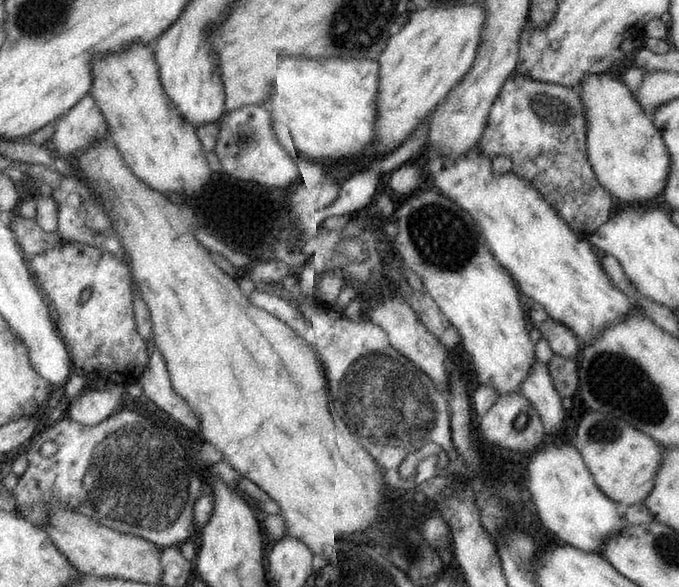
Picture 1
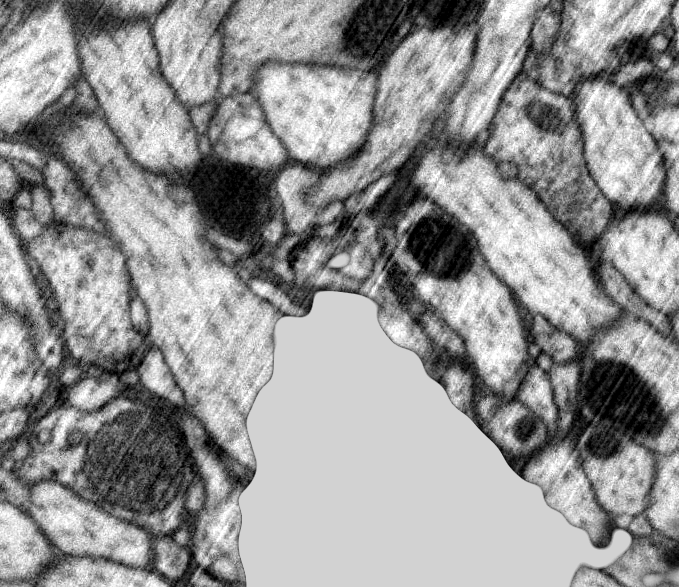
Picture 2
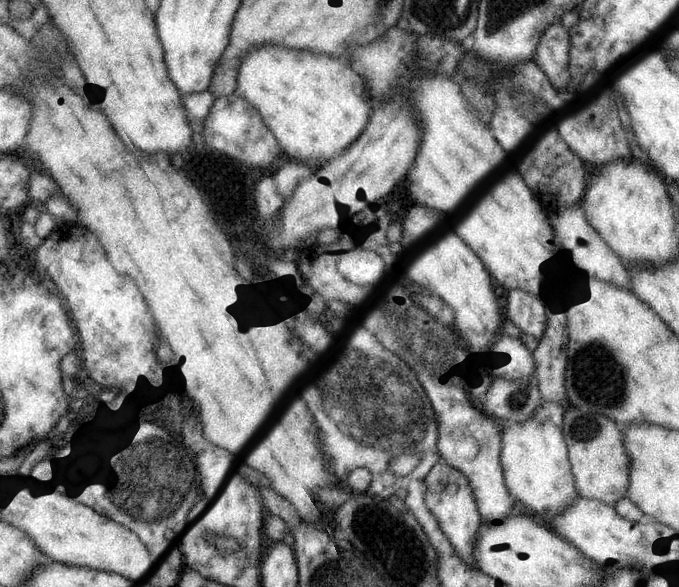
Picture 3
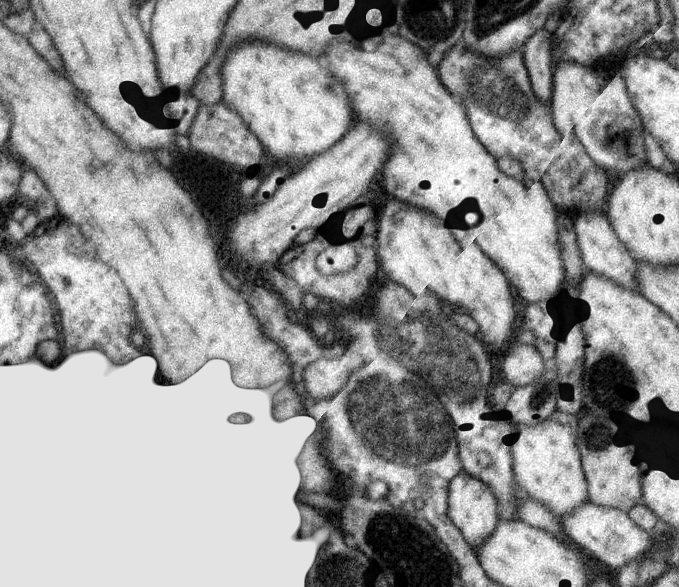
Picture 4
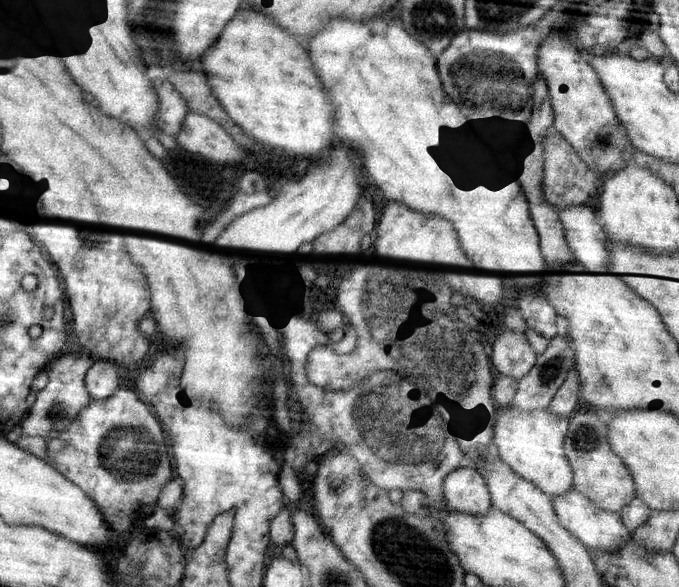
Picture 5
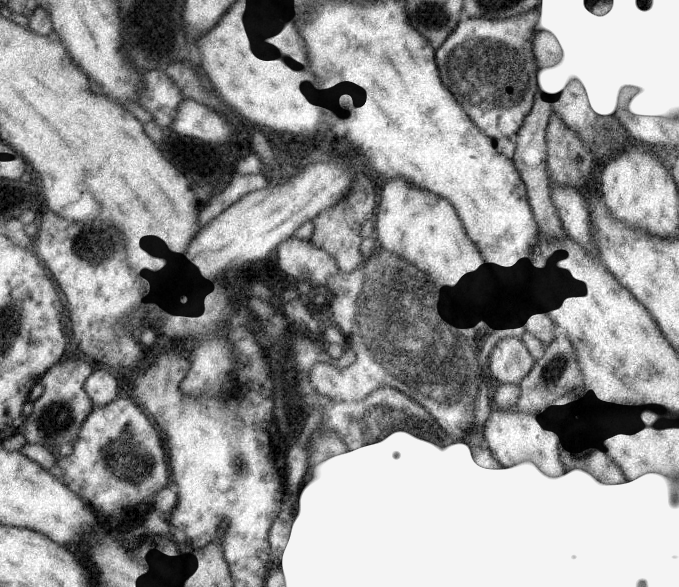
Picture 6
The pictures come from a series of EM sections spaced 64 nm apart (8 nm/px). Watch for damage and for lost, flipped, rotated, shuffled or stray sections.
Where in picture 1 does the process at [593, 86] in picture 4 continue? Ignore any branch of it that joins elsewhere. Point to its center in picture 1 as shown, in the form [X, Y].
[628, 156]

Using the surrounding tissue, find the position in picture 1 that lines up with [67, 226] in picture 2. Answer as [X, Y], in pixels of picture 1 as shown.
[70, 239]

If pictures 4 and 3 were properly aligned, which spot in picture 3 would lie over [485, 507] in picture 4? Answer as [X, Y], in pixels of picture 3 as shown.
[466, 496]

